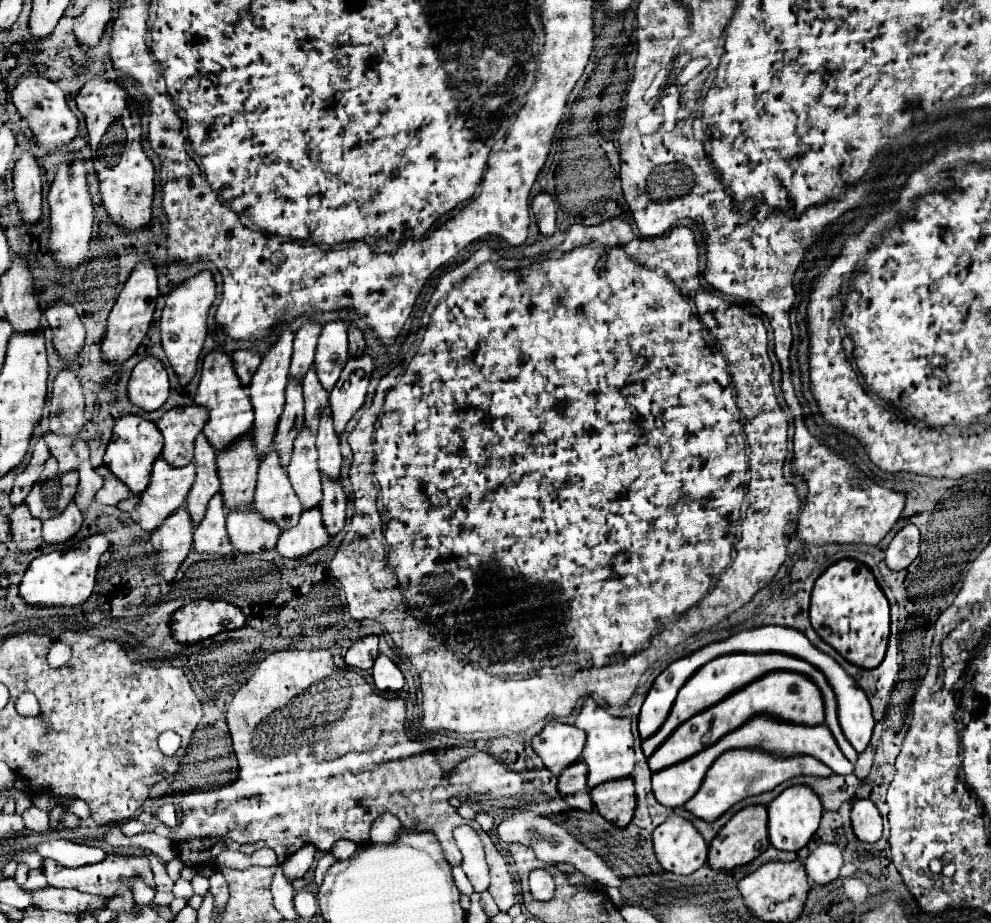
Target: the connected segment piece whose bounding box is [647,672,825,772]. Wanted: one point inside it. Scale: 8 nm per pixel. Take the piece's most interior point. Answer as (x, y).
(793, 697)

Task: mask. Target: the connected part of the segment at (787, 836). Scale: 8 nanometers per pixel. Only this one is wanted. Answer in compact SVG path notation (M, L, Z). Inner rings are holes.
M791 786L787 790L783 790L769 806L769 842L773 848L777 850L789 850L789 852L799 852L815 834L815 830L819 828L819 820L823 814L823 806L817 798L817 794L813 794L811 788L807 786Z

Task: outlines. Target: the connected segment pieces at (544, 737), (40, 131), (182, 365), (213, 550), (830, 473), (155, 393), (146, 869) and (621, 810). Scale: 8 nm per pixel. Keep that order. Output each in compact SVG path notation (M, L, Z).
M551 720L545 728L533 738L533 750L543 760L545 768L555 776L561 774L567 766L577 762L579 754L585 748L585 734L571 724L561 724Z
M29 76L23 78L11 94L13 94L15 108L27 120L37 146L43 148L45 154L53 154L57 148L69 144L77 136L77 118L67 106L67 96L55 82L49 82L41 76Z
M209 270L199 272L197 276L189 278L187 282L179 284L177 288L171 290L171 294L167 294L167 302L163 308L163 316L159 322L161 328L161 344L165 350L165 356L169 360L169 364L173 366L179 384L187 386L197 370L197 360L207 336L207 312L211 308L215 300L215 282Z
M215 494L207 506L205 518L195 528L195 534L193 534L195 552L207 552L207 554L215 554L223 558L233 550L225 530L225 514L227 510L223 506L221 494Z
M799 414L795 418L795 456L793 456L793 472L807 482L807 502L799 514L797 522L797 538L807 546L825 546L825 544L871 544L877 546L885 534L899 520L905 494L891 492L861 476L859 484L849 482L849 474L853 466L823 446L817 438L809 434L805 428L805 420Z
M147 356L133 368L127 396L131 404L139 406L145 412L153 412L165 404L169 396L169 380L161 360Z
M107 854L103 862L99 864L87 864L81 868L65 868L61 864L57 864L55 860L43 860L43 874L47 876L49 886L55 888L77 888L81 892L87 894L101 894L101 896L117 896L119 888L123 882L129 882L133 878L143 878L143 880L152 888L154 884L152 881L153 872L150 862L137 862L135 856L123 856L119 854Z
M631 778L615 780L615 782L603 782L593 788L593 804L595 810L611 824L625 828L635 810L635 788Z

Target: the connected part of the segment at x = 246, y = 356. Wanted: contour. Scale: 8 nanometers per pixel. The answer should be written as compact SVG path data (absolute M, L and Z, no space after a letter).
M249 350L233 352L233 366L235 366L235 372L243 386L249 386L251 374L255 374L255 370L259 368L259 362L261 362L261 356L257 356Z

